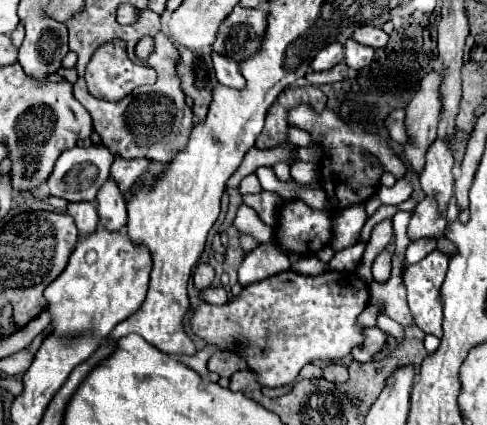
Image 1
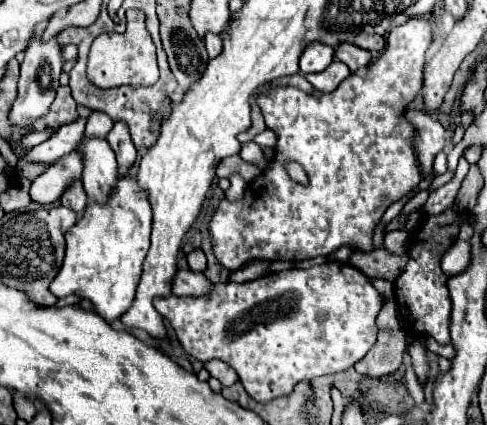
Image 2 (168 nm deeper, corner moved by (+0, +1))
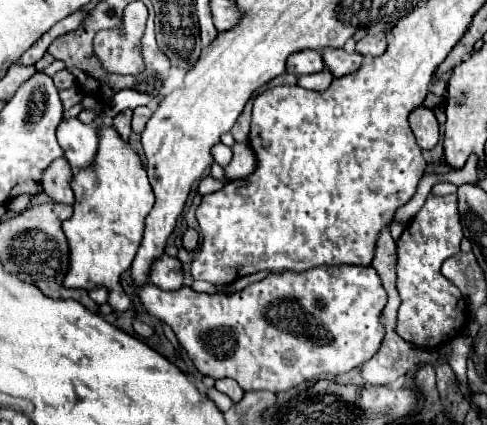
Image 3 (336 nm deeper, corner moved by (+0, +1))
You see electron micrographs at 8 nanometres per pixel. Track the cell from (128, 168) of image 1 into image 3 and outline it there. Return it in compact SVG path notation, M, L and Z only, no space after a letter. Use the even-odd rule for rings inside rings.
M123 110L113 118L113 128L119 132L119 136L127 142L131 136L131 110Z

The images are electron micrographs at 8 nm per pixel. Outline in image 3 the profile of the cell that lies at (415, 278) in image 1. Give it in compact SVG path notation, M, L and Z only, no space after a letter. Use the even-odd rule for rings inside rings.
M429 194L425 206L397 240L397 290L401 299L397 334L415 346L439 348L453 340L467 322L463 294L441 274L441 264L459 252L461 238L463 226L457 210L457 194Z

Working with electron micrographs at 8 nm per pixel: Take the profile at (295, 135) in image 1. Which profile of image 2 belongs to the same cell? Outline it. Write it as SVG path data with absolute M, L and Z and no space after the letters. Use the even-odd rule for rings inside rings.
M266 129L258 134L253 141L261 148L274 147L277 142L277 136L272 130Z

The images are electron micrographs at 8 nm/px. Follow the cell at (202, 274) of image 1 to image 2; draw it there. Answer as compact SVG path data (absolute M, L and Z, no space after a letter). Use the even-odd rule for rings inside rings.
M195 248L193 252L187 254L187 264L191 270L197 270L197 272L203 272L205 266L207 266L207 260L205 260L205 254L201 248Z

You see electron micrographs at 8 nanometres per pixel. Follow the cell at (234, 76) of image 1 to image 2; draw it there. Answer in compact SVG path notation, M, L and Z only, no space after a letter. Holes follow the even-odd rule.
M205 34L205 46L209 56L221 54L221 36L219 34Z

